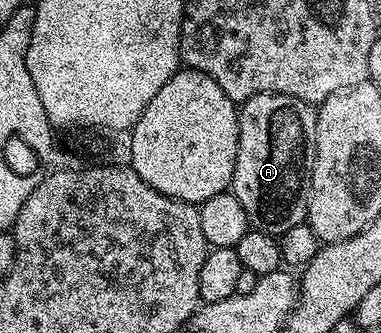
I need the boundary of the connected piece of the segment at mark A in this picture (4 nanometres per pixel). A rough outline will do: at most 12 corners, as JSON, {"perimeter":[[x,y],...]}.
{"perimeter":[[242,101],[231,188],[276,238],[307,219],[316,109]]}

